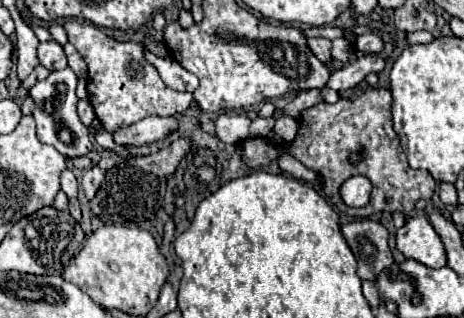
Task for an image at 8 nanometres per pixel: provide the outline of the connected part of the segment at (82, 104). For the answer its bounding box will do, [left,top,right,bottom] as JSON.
[77,100,96,127]

